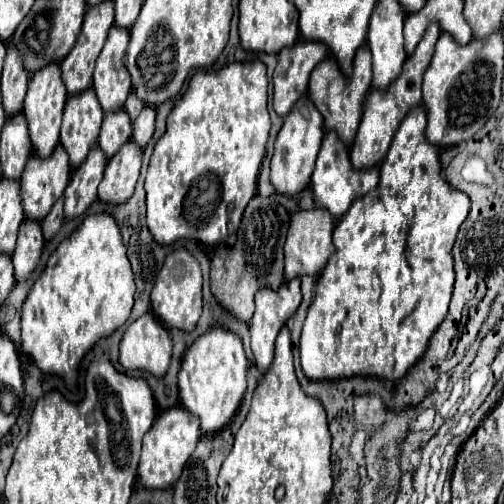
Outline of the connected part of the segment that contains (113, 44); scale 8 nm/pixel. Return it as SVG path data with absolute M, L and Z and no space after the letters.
M113 25L107 33L105 47L95 63L93 89L99 97L103 111L121 109L131 93L131 77L125 65L125 53L129 45L129 31Z

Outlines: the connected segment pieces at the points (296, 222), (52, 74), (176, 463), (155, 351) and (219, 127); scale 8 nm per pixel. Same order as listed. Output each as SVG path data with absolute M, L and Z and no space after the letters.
M315 207L315 209L299 211L293 215L289 233L287 233L287 241L285 241L285 281L293 279L293 277L301 277L301 275L317 277L323 271L325 263L335 253L335 249L331 245L333 229L335 229L335 219L331 217L331 213L327 209Z
M53 61L53 65L45 65L45 69L39 69L37 73L31 75L23 113L25 113L25 119L29 121L29 129L31 129L29 133L33 137L33 149L41 157L51 155L53 147L59 143L59 127L61 127L65 101L67 101L67 89L65 89L65 83L61 79L59 61Z
M171 407L163 411L149 433L145 433L143 449L141 449L141 461L139 461L139 483L147 489L165 489L171 487L173 481L181 475L183 465L191 457L197 441L201 439L201 427L197 417L193 417L183 407Z
M145 313L123 333L119 363L125 369L145 369L155 377L163 377L169 369L171 349L171 333L153 317L153 313Z
M263 61L229 63L217 73L201 71L191 77L185 95L167 117L167 131L155 145L145 177L147 227L161 245L169 245L175 239L195 239L203 245L235 241L243 211L257 193L257 175L271 129L267 91L267 67Z

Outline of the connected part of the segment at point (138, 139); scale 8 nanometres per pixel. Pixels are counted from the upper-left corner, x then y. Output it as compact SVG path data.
M145 107L141 111L141 115L133 121L133 141L141 147L147 145L147 141L151 139L155 129L155 109L153 107Z

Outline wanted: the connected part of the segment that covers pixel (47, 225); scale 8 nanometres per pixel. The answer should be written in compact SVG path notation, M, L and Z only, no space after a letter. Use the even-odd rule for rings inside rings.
M57 199L55 205L51 207L49 215L41 221L41 229L43 229L45 239L51 239L59 231L61 223L63 223L63 199Z

